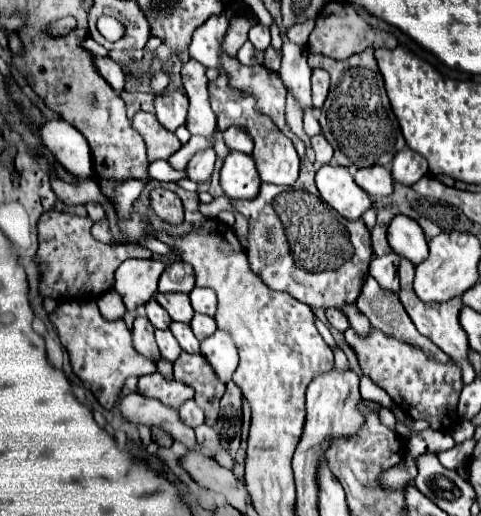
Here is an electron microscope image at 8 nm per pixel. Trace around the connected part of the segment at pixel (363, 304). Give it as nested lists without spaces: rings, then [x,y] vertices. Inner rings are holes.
[[[367,275],[367,279],[363,281],[363,291],[359,293],[357,307],[363,315],[367,315],[371,325],[381,329],[383,333],[395,335],[411,345],[417,345],[443,363],[449,361],[449,355],[445,355],[437,345],[433,345],[425,335],[417,331],[407,311],[403,311],[399,297],[387,289],[381,289],[371,275]]]

